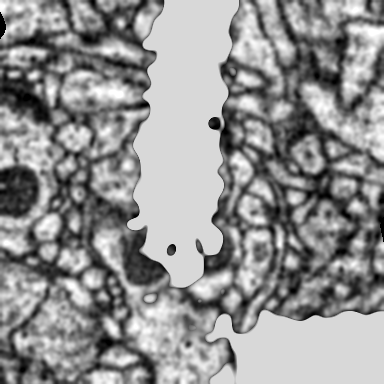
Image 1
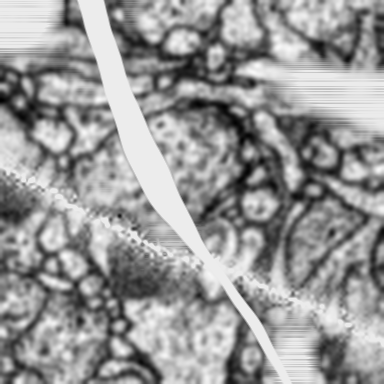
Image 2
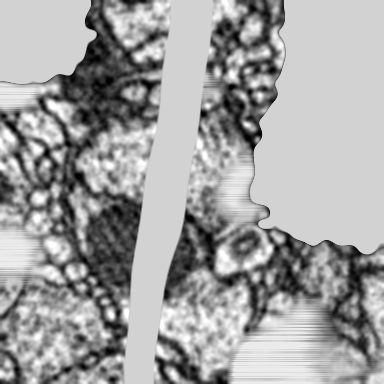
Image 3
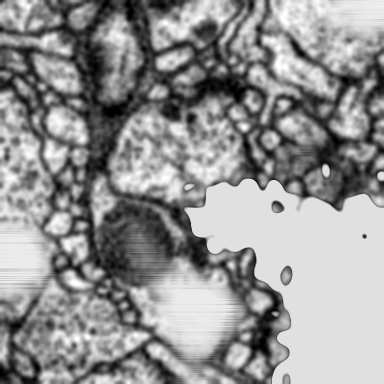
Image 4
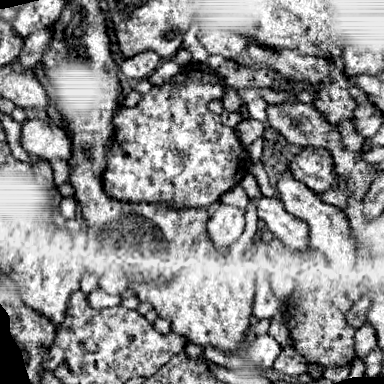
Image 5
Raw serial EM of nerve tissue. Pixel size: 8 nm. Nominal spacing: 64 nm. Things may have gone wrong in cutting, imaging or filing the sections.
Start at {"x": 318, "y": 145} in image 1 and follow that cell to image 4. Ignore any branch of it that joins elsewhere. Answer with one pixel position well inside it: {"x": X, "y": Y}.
{"x": 324, "y": 184}

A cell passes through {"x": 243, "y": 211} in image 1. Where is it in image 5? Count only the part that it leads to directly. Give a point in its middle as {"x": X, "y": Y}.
{"x": 293, "y": 231}

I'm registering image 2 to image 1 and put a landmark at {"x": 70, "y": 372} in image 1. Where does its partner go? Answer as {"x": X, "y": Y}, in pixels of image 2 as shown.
{"x": 68, "y": 382}

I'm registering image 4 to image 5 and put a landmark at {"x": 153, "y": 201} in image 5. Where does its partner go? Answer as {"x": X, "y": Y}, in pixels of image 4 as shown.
{"x": 161, "y": 197}

